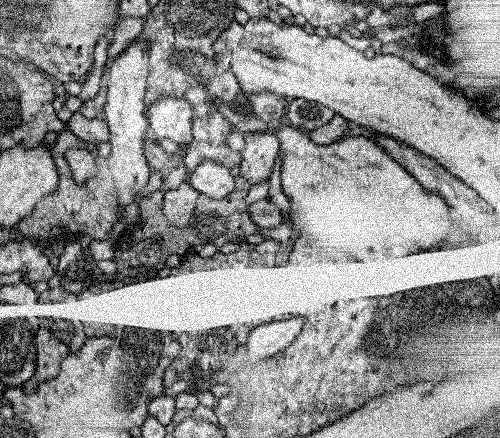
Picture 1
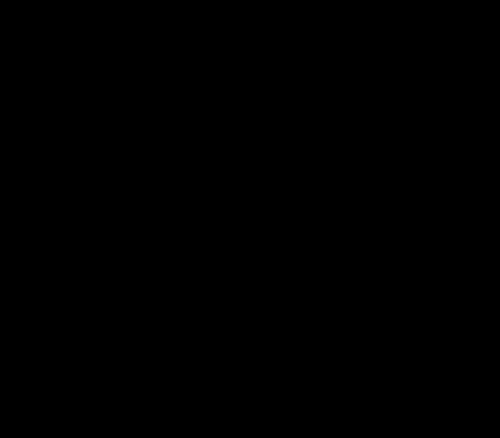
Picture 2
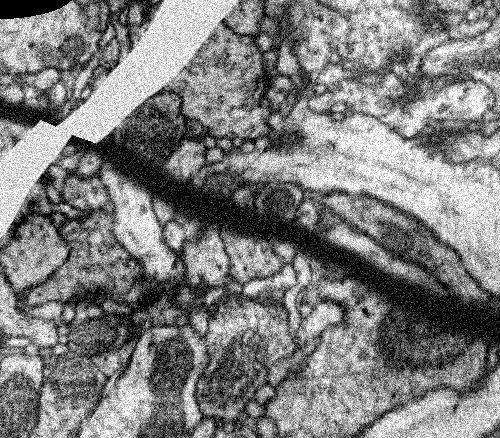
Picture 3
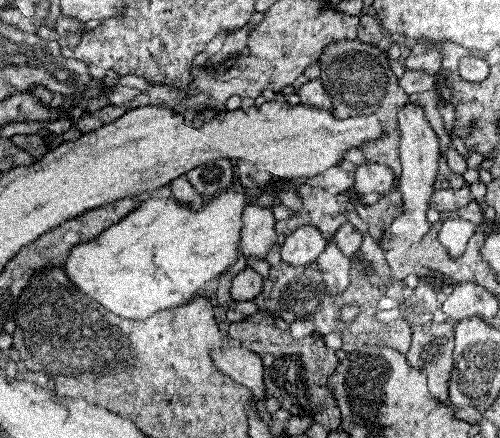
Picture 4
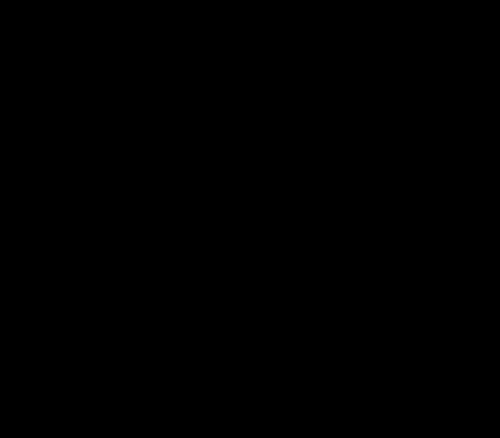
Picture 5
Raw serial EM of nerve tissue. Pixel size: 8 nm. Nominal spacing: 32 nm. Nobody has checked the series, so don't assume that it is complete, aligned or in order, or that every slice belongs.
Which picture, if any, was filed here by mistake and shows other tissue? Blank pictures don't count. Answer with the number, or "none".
none

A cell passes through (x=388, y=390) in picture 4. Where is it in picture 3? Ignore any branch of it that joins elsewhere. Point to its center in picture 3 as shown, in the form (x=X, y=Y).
(x=145, y=420)

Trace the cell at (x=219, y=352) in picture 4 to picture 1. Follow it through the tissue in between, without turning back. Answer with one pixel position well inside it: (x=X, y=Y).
(x=269, y=340)

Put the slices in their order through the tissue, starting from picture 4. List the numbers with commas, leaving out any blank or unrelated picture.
4, 1, 3

